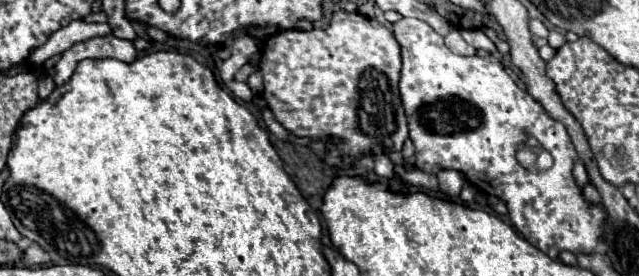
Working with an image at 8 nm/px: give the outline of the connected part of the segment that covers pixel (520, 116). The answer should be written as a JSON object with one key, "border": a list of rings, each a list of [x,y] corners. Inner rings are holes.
{"border":[[[401,19],[393,23],[393,35],[401,45],[401,81],[399,93],[409,121],[409,137],[415,145],[415,167],[425,173],[439,173],[441,169],[461,171],[469,183],[477,185],[489,195],[495,195],[505,201],[509,209],[509,219],[513,227],[531,243],[537,245],[551,259],[557,259],[561,251],[589,255],[599,239],[605,235],[607,213],[603,205],[585,201],[581,187],[573,177],[573,163],[577,151],[559,121],[553,121],[541,105],[529,97],[527,91],[519,89],[513,79],[505,73],[499,59],[493,55],[487,57],[461,57],[451,53],[443,37],[437,35],[421,19]],[[527,137],[535,137],[543,149],[553,155],[553,167],[547,171],[525,169],[515,159],[515,145],[523,143]]]}

